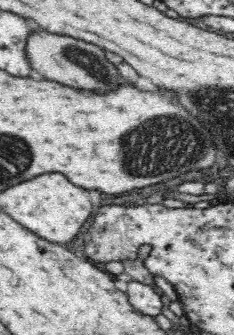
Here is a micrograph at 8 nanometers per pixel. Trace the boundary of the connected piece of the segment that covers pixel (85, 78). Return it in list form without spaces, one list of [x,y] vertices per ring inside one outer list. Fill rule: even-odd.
[[[41,27],[27,35],[27,59],[35,71],[39,71],[45,79],[79,87],[79,89],[117,89],[123,79],[117,73],[117,67],[105,56],[105,50],[89,42],[51,33]]]

